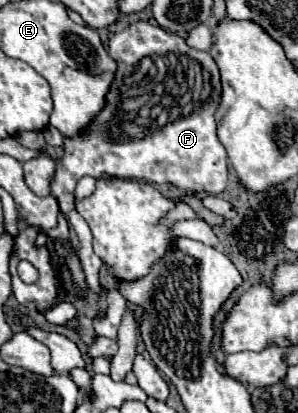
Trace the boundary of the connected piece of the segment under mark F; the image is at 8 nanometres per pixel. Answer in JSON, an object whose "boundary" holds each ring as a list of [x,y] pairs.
{"boundary":[[[138,21],[116,33],[108,45],[110,57],[118,63],[114,81],[108,89],[106,103],[98,111],[96,119],[88,123],[86,131],[74,137],[64,139],[64,155],[56,165],[56,173],[52,177],[52,195],[56,197],[60,211],[68,217],[68,223],[74,227],[80,239],[80,261],[86,273],[88,287],[94,293],[102,291],[98,281],[98,271],[102,267],[102,259],[92,251],[92,233],[88,223],[80,217],[74,207],[74,187],[80,177],[90,175],[98,177],[122,177],[122,179],[138,179],[146,183],[172,183],[182,193],[210,193],[216,195],[224,191],[228,179],[228,155],[224,145],[216,135],[214,111],[220,103],[220,75],[214,59],[208,51],[196,51],[186,45],[186,41],[170,31],[164,31],[158,25],[148,21]]]}

